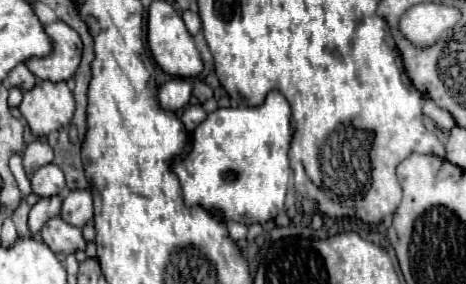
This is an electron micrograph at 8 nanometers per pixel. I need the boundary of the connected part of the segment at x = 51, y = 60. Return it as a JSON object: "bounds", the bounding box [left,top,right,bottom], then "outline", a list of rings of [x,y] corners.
{"bounds":[25,21,83,81],"outline":[[[53,21],[43,25],[43,29],[53,43],[53,51],[47,57],[31,57],[25,61],[25,65],[39,79],[67,81],[79,67],[83,43],[79,35],[63,21]]]}

